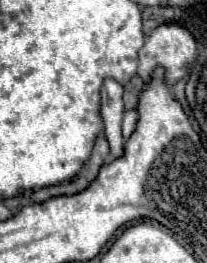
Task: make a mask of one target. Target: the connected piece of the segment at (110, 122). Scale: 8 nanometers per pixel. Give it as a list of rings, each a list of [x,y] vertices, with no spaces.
[[[107,79],[101,89],[101,117],[105,125],[105,137],[111,147],[111,157],[123,157],[123,135],[121,135],[121,121],[123,121],[123,85]]]

